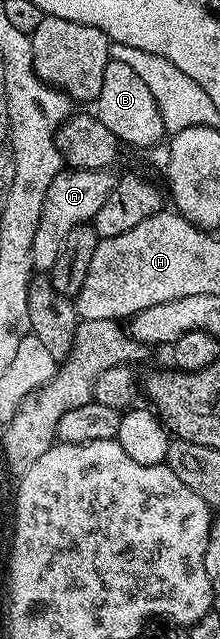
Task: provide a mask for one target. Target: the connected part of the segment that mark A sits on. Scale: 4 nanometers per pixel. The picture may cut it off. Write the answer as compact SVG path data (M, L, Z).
M64 169L48 185L48 193L44 193L44 205L40 209L40 221L36 225L36 233L30 246L30 262L33 270L48 273L52 265L56 265L56 256L60 253L63 242L72 229L89 224L94 214L108 201L108 193L112 193L116 179L110 176L109 170L75 171Z

